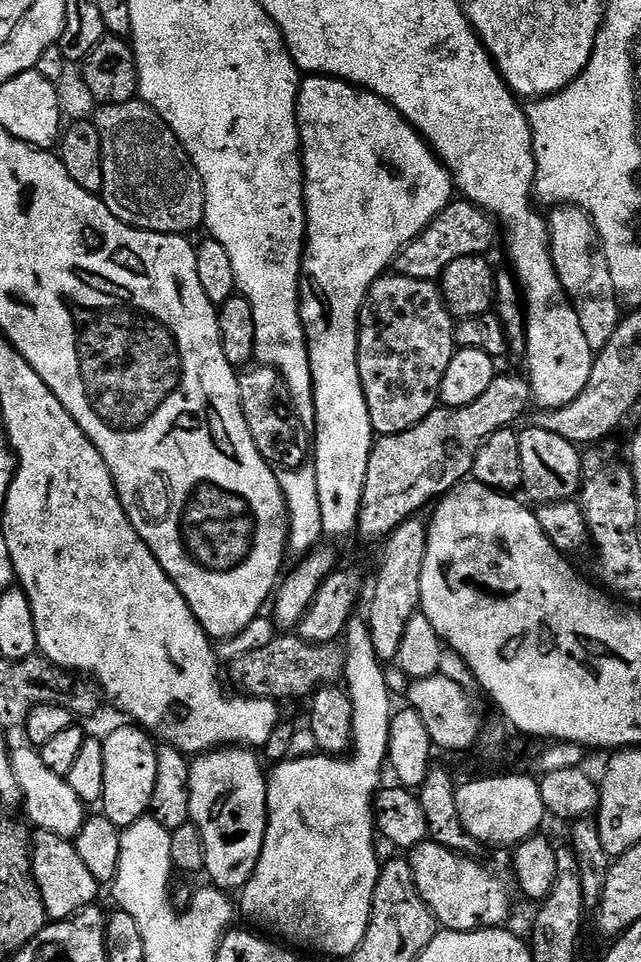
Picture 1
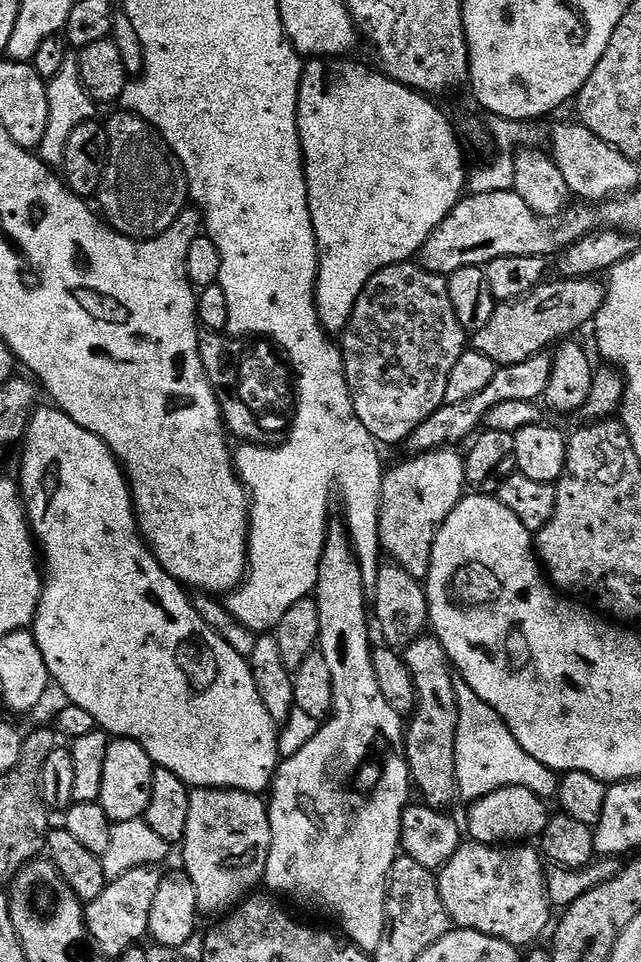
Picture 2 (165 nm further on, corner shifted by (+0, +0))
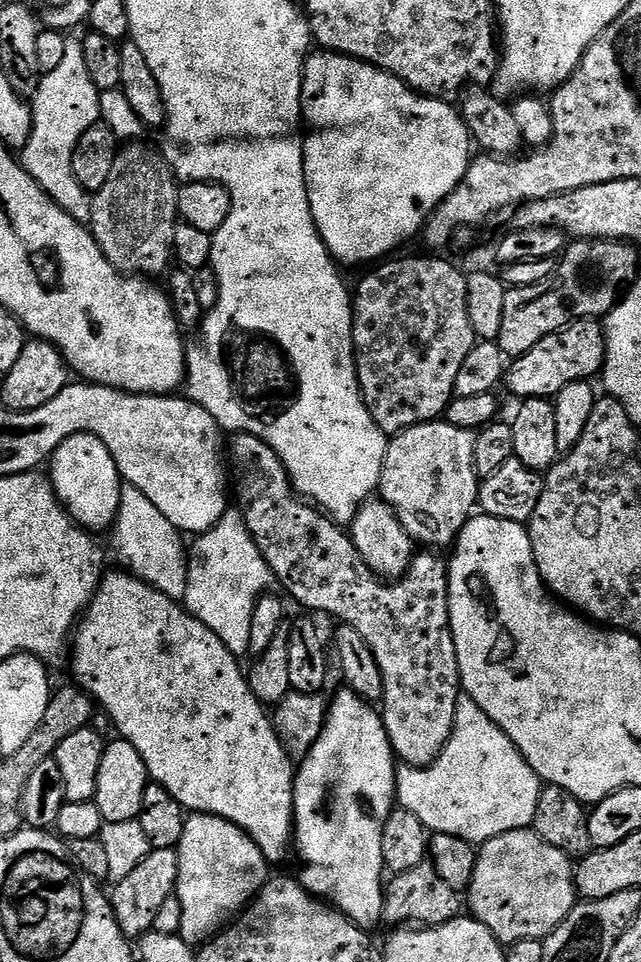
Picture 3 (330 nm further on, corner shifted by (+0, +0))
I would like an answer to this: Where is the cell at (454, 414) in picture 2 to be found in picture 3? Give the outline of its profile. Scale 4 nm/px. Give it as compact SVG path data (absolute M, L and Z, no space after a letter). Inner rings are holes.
M599 319L573 320L561 332L550 334L538 342L526 354L515 357L506 368L506 388L521 401L554 398L574 382L591 381L604 370L604 355L608 341L604 335L604 325Z

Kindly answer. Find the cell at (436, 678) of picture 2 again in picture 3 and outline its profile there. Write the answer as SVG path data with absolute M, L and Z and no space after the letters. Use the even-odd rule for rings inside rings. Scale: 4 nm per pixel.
M252 430L237 431L233 435L237 436L229 444L227 441L226 460L230 465L231 479L234 481L234 500L235 503L236 500L240 503L238 505L238 511L244 518L245 530L251 534L253 542L258 546L258 550L262 554L262 558L270 566L277 585L281 584L302 607L313 608L316 612L329 612L330 615L337 616L340 619L339 623L341 625L353 628L355 632L362 634L362 638L366 642L366 646L370 646L370 650L378 662L378 670L382 674L382 682L384 683L382 715L384 725L386 726L386 734L390 738L390 746L393 752L396 753L401 765L410 768L428 768L440 757L442 750L446 746L446 742L450 742L450 734L454 730L454 714L458 710L458 698L462 695L458 658L456 657L454 634L450 626L450 610L448 609L448 560L445 557L440 557L443 555L437 554L435 551L420 550L413 555L412 565L408 567L406 575L401 576L399 580L393 580L391 582L381 580L379 576L372 573L370 566L366 566L366 562L362 562L362 558L354 546L351 535L341 525L337 524L331 516L325 514L321 509L298 498L298 493L292 486L292 480L288 476L288 471L284 468L284 463L280 461L274 449L266 443L263 435L256 433L255 436L252 432L244 431Z

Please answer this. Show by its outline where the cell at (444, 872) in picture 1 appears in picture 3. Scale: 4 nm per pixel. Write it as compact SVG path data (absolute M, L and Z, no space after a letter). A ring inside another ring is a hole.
M532 828L510 830L479 845L474 878L466 893L471 919L482 922L505 946L523 940L544 940L578 903L573 857L550 846Z

